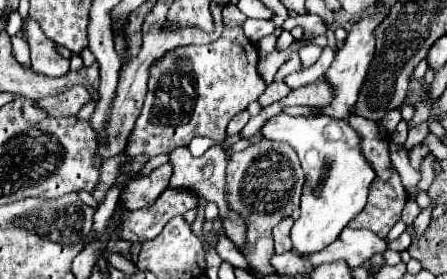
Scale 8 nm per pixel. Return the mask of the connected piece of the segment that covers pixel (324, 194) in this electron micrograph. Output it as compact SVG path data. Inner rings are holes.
M277 114L261 126L261 134L271 142L291 144L299 154L307 180L301 196L301 216L291 228L291 242L293 252L301 258L309 258L311 254L333 244L341 230L365 208L375 172L361 154L359 136L345 120L335 120L331 116ZM327 206L335 206L339 216L333 216L333 208Z

